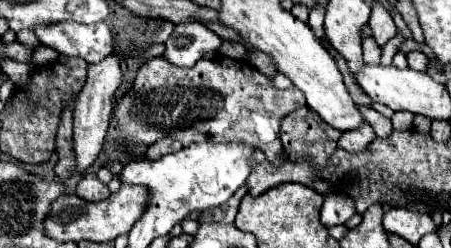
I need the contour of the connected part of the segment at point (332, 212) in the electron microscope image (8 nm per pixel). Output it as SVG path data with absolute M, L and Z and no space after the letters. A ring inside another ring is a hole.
M326 195L326 201L320 211L320 221L326 227L344 225L354 213L356 209L352 207L352 199L348 199L346 195Z

